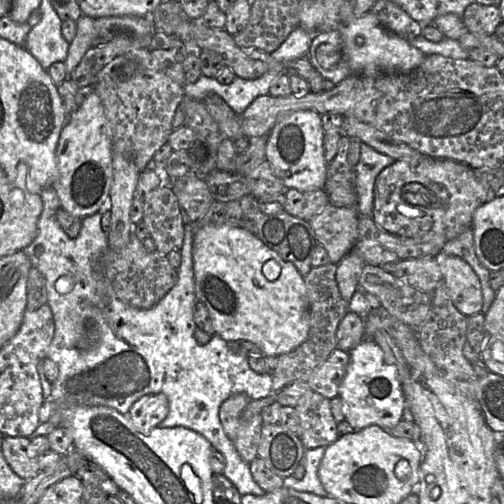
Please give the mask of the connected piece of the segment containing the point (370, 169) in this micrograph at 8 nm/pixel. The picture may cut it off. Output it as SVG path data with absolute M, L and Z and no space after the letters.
M361 144L360 159L355 166L357 211L359 215L372 217L375 180L383 169L395 161L395 159L377 152L371 146Z

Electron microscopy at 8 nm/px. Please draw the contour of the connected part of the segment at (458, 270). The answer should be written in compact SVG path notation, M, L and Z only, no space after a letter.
M443 255L436 257L455 307L466 317L476 315L483 307L481 282L473 268L462 258Z

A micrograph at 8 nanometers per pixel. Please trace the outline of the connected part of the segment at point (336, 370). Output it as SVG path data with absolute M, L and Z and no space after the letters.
M335 349L325 362L313 370L306 382L314 392L324 397L337 397L349 361L349 352Z

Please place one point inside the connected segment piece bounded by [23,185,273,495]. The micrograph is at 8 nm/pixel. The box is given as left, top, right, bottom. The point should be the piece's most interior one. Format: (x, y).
(134, 352)

